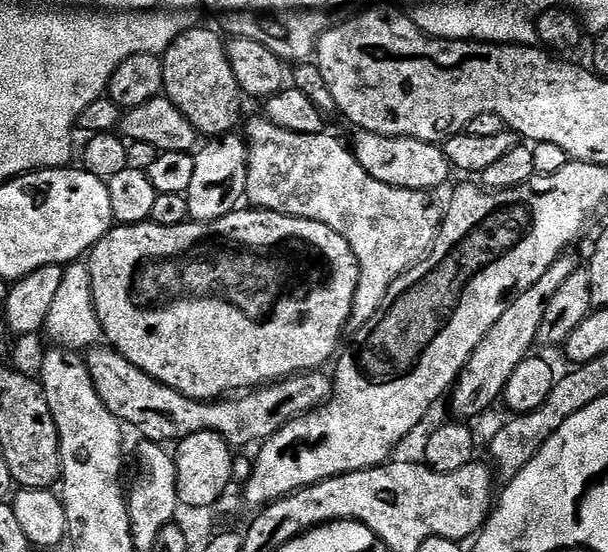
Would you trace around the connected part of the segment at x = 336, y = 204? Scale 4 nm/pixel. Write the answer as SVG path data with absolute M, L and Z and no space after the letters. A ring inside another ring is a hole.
M259 117L245 130L247 144L247 193L246 202L252 208L261 211L276 211L282 215L292 215L298 219L321 221L321 225L329 225L353 249L359 266L359 284L353 299L353 309L347 322L347 331L359 333L374 320L375 314L385 301L385 293L413 265L417 265L431 251L439 227L443 224L444 208L439 207L436 197L429 191L410 191L400 187L390 187L365 173L355 159L355 152L339 139L328 133L306 135L293 133L289 129L281 129L273 125L266 117Z

